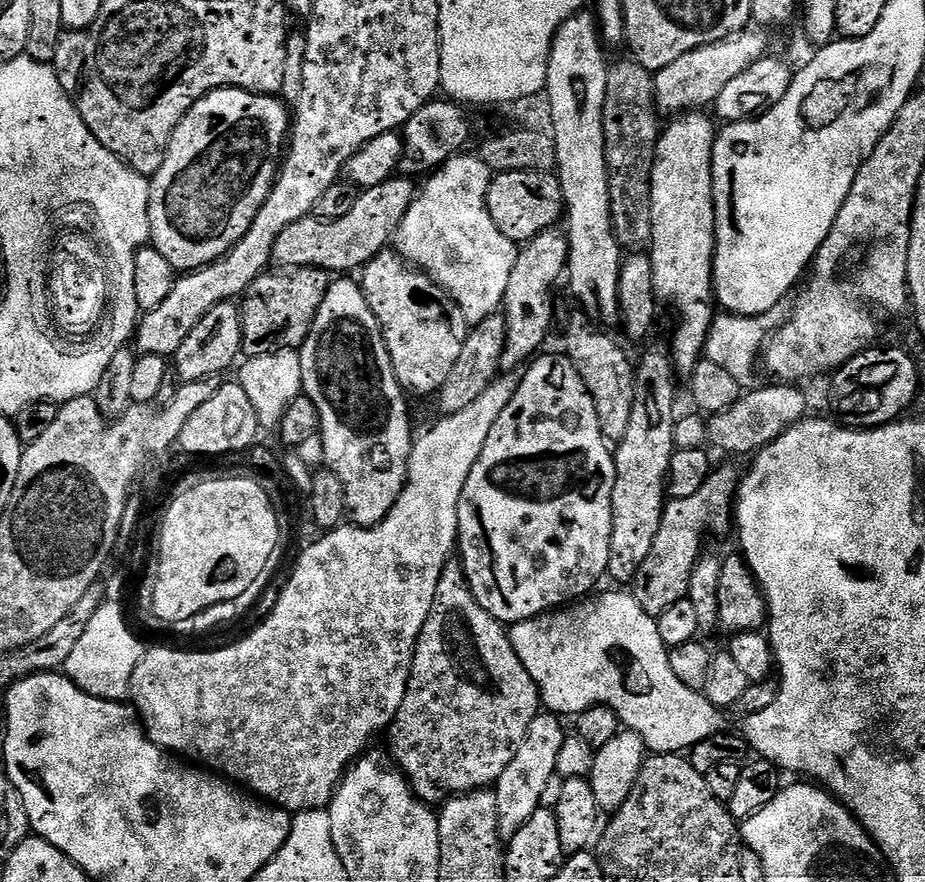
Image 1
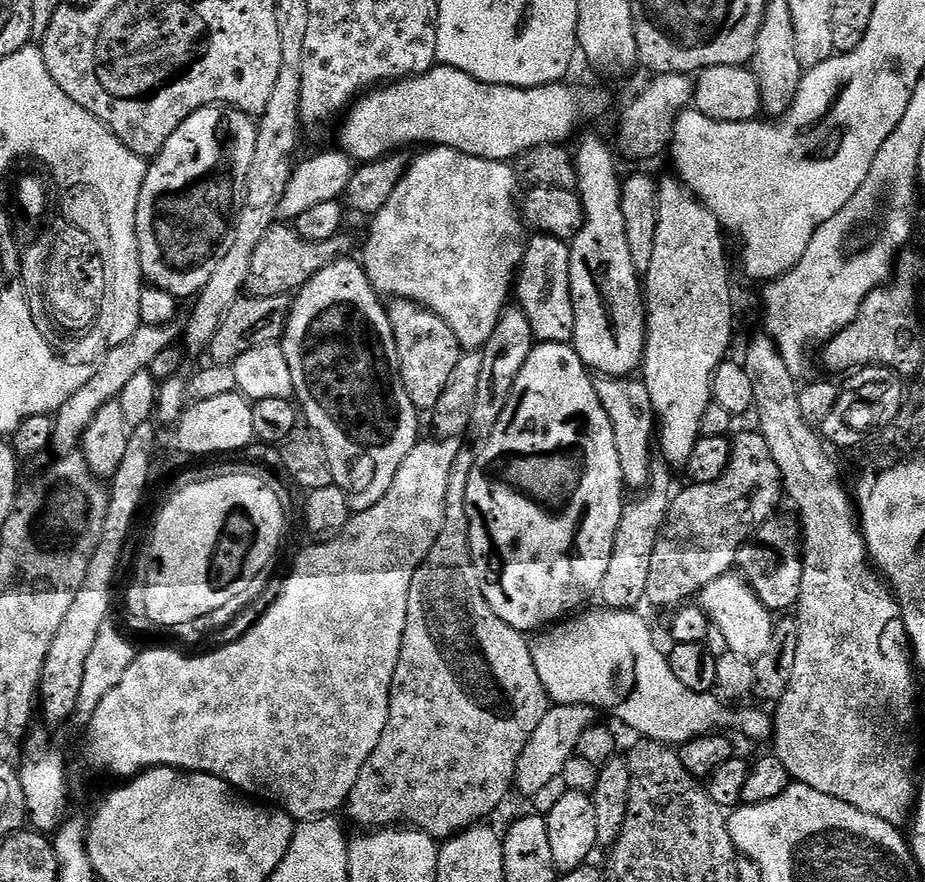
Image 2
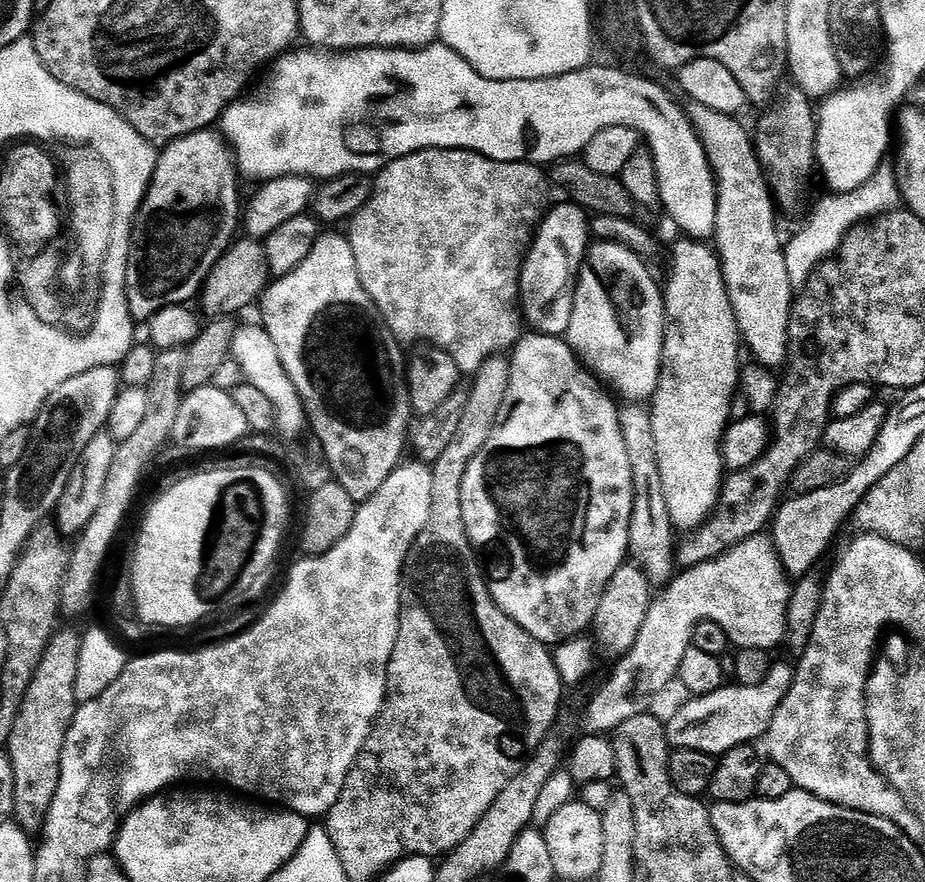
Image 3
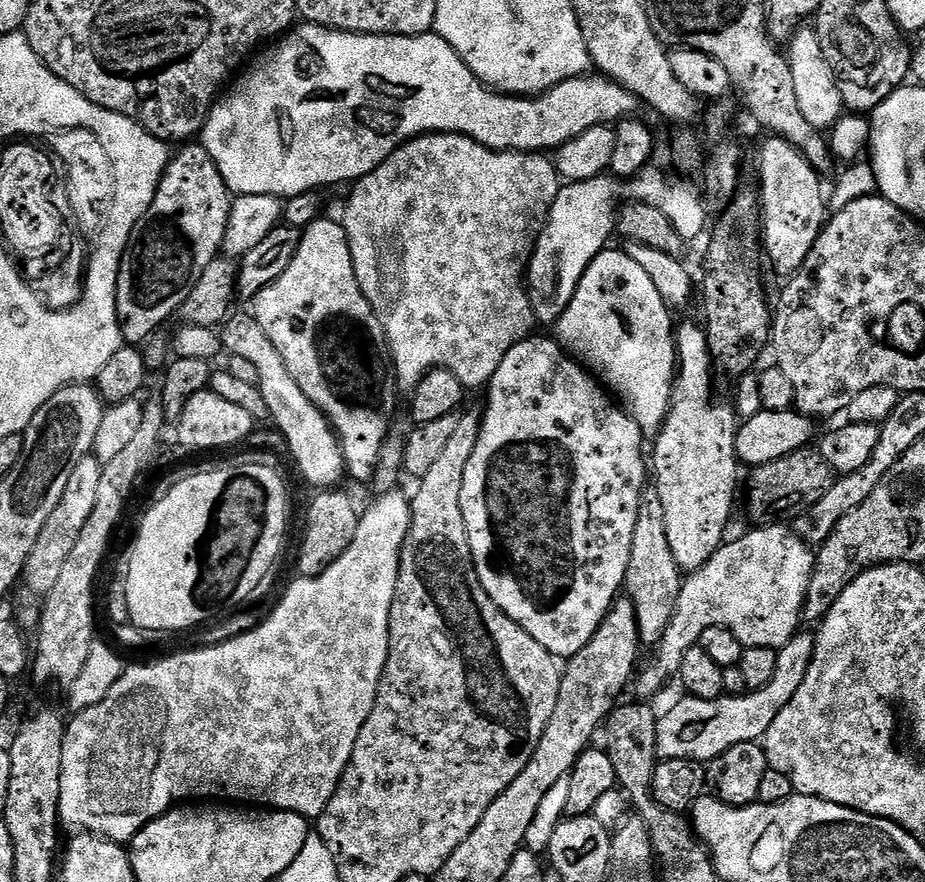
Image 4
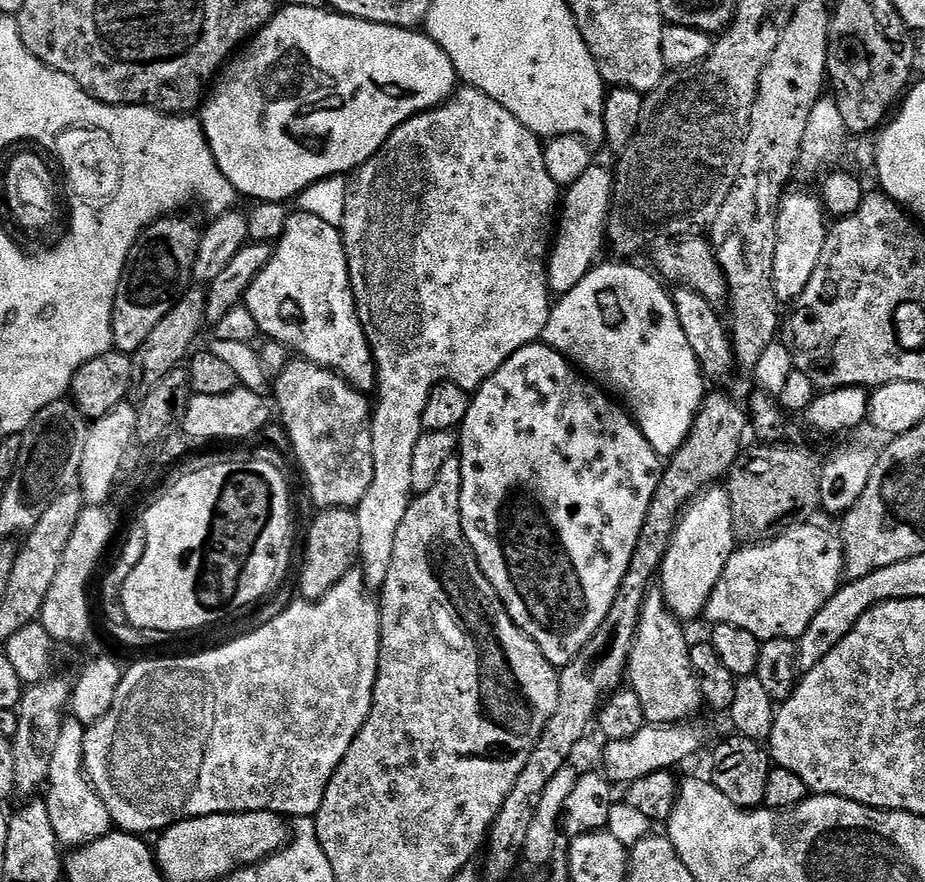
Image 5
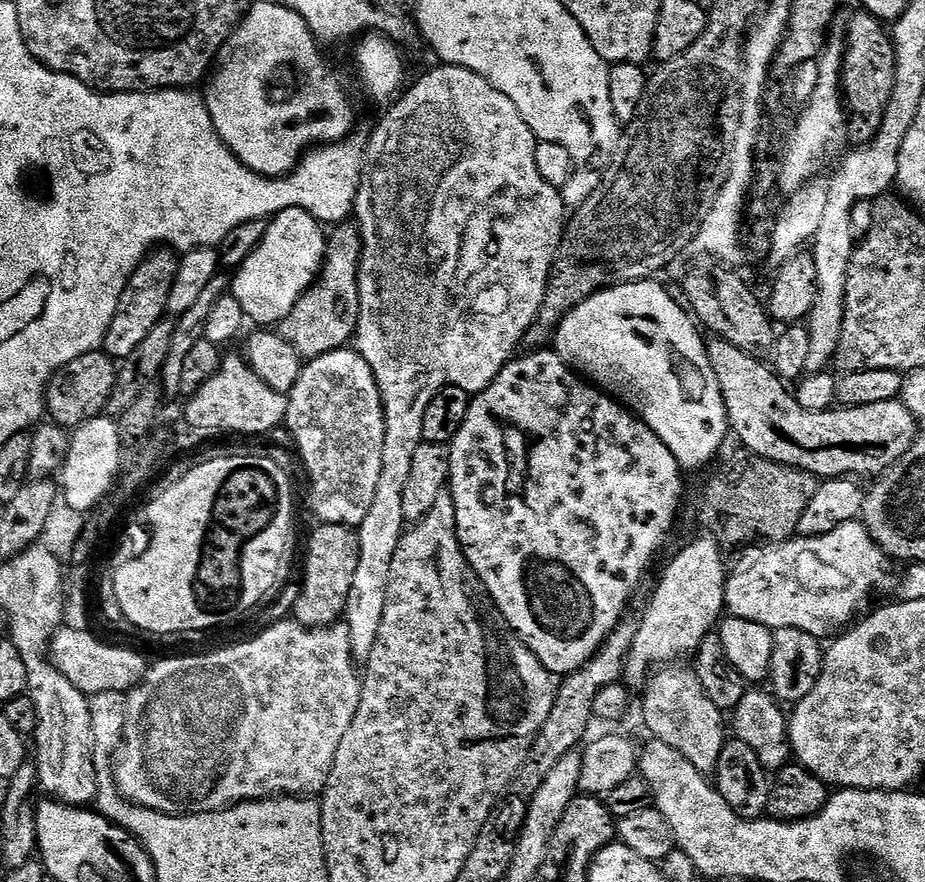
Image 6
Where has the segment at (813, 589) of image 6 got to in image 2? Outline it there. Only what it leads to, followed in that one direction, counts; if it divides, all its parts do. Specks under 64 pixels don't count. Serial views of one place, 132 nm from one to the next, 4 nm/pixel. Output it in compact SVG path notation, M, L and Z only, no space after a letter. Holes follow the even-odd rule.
M729 574L714 578L710 586L700 591L698 603L712 621L715 631L725 640L727 651L740 655L741 658L755 662L770 650L770 638L774 627L773 613L754 594L747 580L739 574ZM556 704L549 707L546 718L538 724L538 730L530 736L522 758L518 760L515 791L521 792L525 798L531 798L543 790L555 776L563 776L566 762L576 755L578 738L593 724L597 723L597 709L586 704Z

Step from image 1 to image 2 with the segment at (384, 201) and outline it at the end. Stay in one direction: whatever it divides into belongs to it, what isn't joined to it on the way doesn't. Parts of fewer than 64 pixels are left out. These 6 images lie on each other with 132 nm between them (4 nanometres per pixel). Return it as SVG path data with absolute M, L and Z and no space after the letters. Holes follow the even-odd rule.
M277 222L270 230L266 230L266 238L258 242L258 250L254 250L254 258L250 258L250 274L248 275L247 291L254 296L288 296L304 287L318 270L332 264L345 255L348 248L347 235L341 234L324 242L310 242L297 234L295 227L288 222Z

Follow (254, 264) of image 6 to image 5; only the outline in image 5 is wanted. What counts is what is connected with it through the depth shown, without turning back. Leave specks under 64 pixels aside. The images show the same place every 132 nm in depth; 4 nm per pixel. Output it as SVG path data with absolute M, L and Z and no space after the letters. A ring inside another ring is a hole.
M293 211L288 217L282 238L276 241L272 249L270 262L266 262L262 274L254 278L242 304L250 310L250 314L254 314L257 329L267 339L277 340L297 357L306 359L311 364L331 368L359 392L375 393L376 363L370 342L362 330L362 322L356 313L344 237L340 228L330 226L330 222L322 222L322 218L314 218L314 214Z

